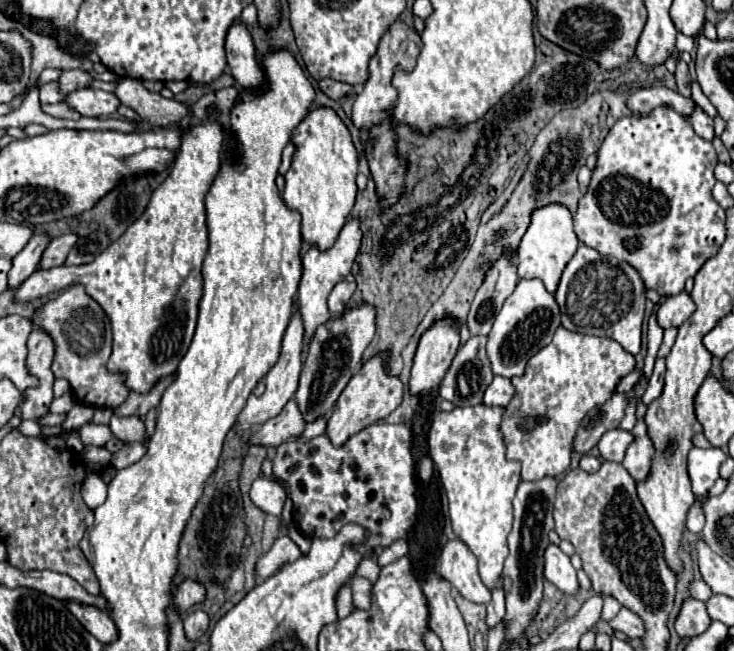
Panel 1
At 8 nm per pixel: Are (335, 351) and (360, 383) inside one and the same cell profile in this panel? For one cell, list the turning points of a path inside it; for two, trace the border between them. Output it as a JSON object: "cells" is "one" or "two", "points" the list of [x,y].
{"cells":"two","points":[[327,418],[329,418],[329,414],[334,410],[342,391],[350,382],[350,379],[358,372],[361,364]]}

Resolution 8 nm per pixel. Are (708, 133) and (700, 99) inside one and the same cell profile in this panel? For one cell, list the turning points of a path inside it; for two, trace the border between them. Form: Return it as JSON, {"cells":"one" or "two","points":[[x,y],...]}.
{"cells":"two","points":[[695,104],[698,105],[703,111],[705,111],[705,113],[708,113],[708,115],[710,115],[710,117],[712,117],[713,119]]}

